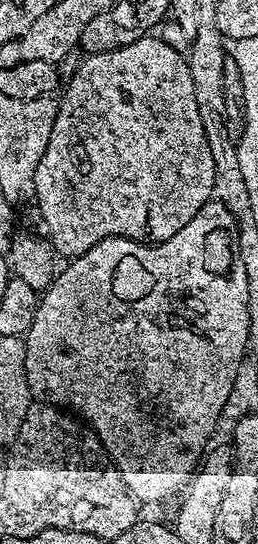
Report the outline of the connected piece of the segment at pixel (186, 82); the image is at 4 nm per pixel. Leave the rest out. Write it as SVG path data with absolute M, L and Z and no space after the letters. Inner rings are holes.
M147 37L140 41L132 41L132 45L124 45L124 49L112 49L108 53L96 53L86 55L83 63L74 71L66 92L60 95L58 112L56 113L56 125L52 125L52 137L48 137L48 149L44 149L44 157L40 165L36 165L36 189L34 199L44 215L44 221L48 225L48 238L59 256L73 257L88 253L92 245L109 239L134 239L138 243L153 245L163 243L180 229L205 203L211 202L214 193L214 166L212 165L212 153L208 149L208 140L204 137L204 125L200 125L200 113L196 110L196 93L192 89L192 73L186 64L186 55L178 52L170 43L162 39Z

